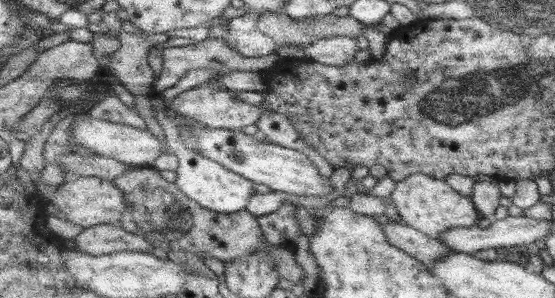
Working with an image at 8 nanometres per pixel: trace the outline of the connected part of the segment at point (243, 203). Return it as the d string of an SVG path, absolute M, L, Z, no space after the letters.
M155 101L154 116L166 134L166 144L169 146L170 151L178 158L178 168L176 170L178 180L175 184L180 186L180 189L188 195L188 197L196 200L200 205L205 206L209 210L214 210L220 213L236 213L248 209L252 196L257 194L256 182L251 179L245 178L242 174L236 174L232 170L228 170L226 166L222 166L220 162L206 158L198 151L191 150L180 139L180 130L166 116L168 110L159 108L159 104Z

